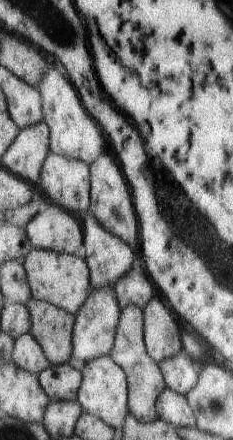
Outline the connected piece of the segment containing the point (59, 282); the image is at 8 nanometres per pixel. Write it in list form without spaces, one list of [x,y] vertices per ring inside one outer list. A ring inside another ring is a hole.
[[[36,247],[25,258],[25,262],[35,298],[52,301],[55,305],[78,314],[93,293],[92,267],[84,253],[68,254]]]

